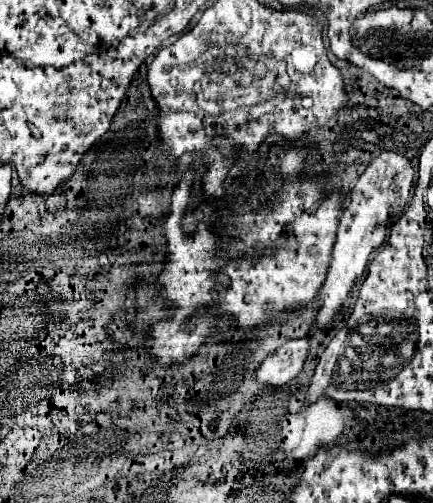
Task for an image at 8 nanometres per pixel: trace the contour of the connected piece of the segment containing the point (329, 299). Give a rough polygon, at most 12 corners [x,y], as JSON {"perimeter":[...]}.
{"perimeter":[[383,151],[351,189],[321,309],[325,329],[409,201],[415,171]]}

